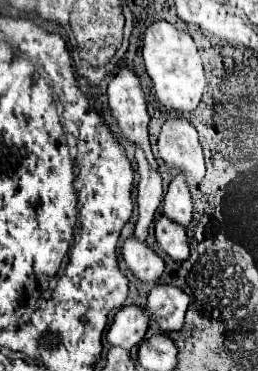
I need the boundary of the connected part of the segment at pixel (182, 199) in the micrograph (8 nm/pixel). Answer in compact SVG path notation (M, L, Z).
M176 175L168 185L168 191L164 195L162 215L170 217L176 225L184 227L188 227L188 223L192 221L192 201L184 175Z

